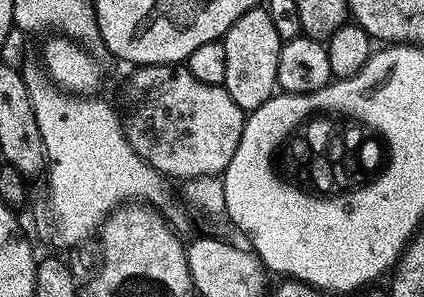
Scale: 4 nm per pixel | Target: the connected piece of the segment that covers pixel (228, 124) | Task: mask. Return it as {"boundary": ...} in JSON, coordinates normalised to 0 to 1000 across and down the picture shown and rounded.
{"boundary":[[[427,215],[328,222],[311,242],[295,276],[283,357],[297,471],[309,498],[406,606],[528,589],[545,525],[554,525],[554,498],[564,498],[564,458],[573,458],[583,394],[528,290],[460,269]]]}

